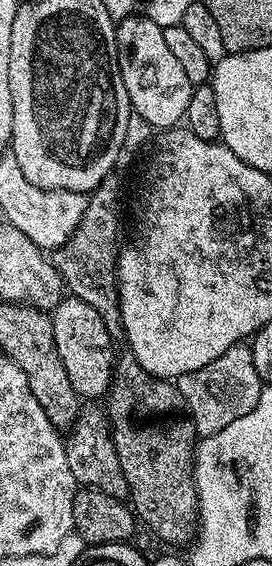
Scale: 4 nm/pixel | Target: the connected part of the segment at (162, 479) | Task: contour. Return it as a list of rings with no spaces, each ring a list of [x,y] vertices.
[[[125,354],[122,360],[120,357],[116,361],[113,369],[113,381],[110,382],[107,393],[108,400],[109,427],[113,429],[115,450],[119,454],[119,466],[129,487],[128,503],[138,521],[144,527],[146,524],[159,539],[166,540],[169,544],[188,545],[196,537],[199,523],[197,487],[193,481],[195,441],[199,435],[185,407],[183,394],[177,389],[176,383],[147,374],[147,370],[139,366],[139,362],[132,354]]]

